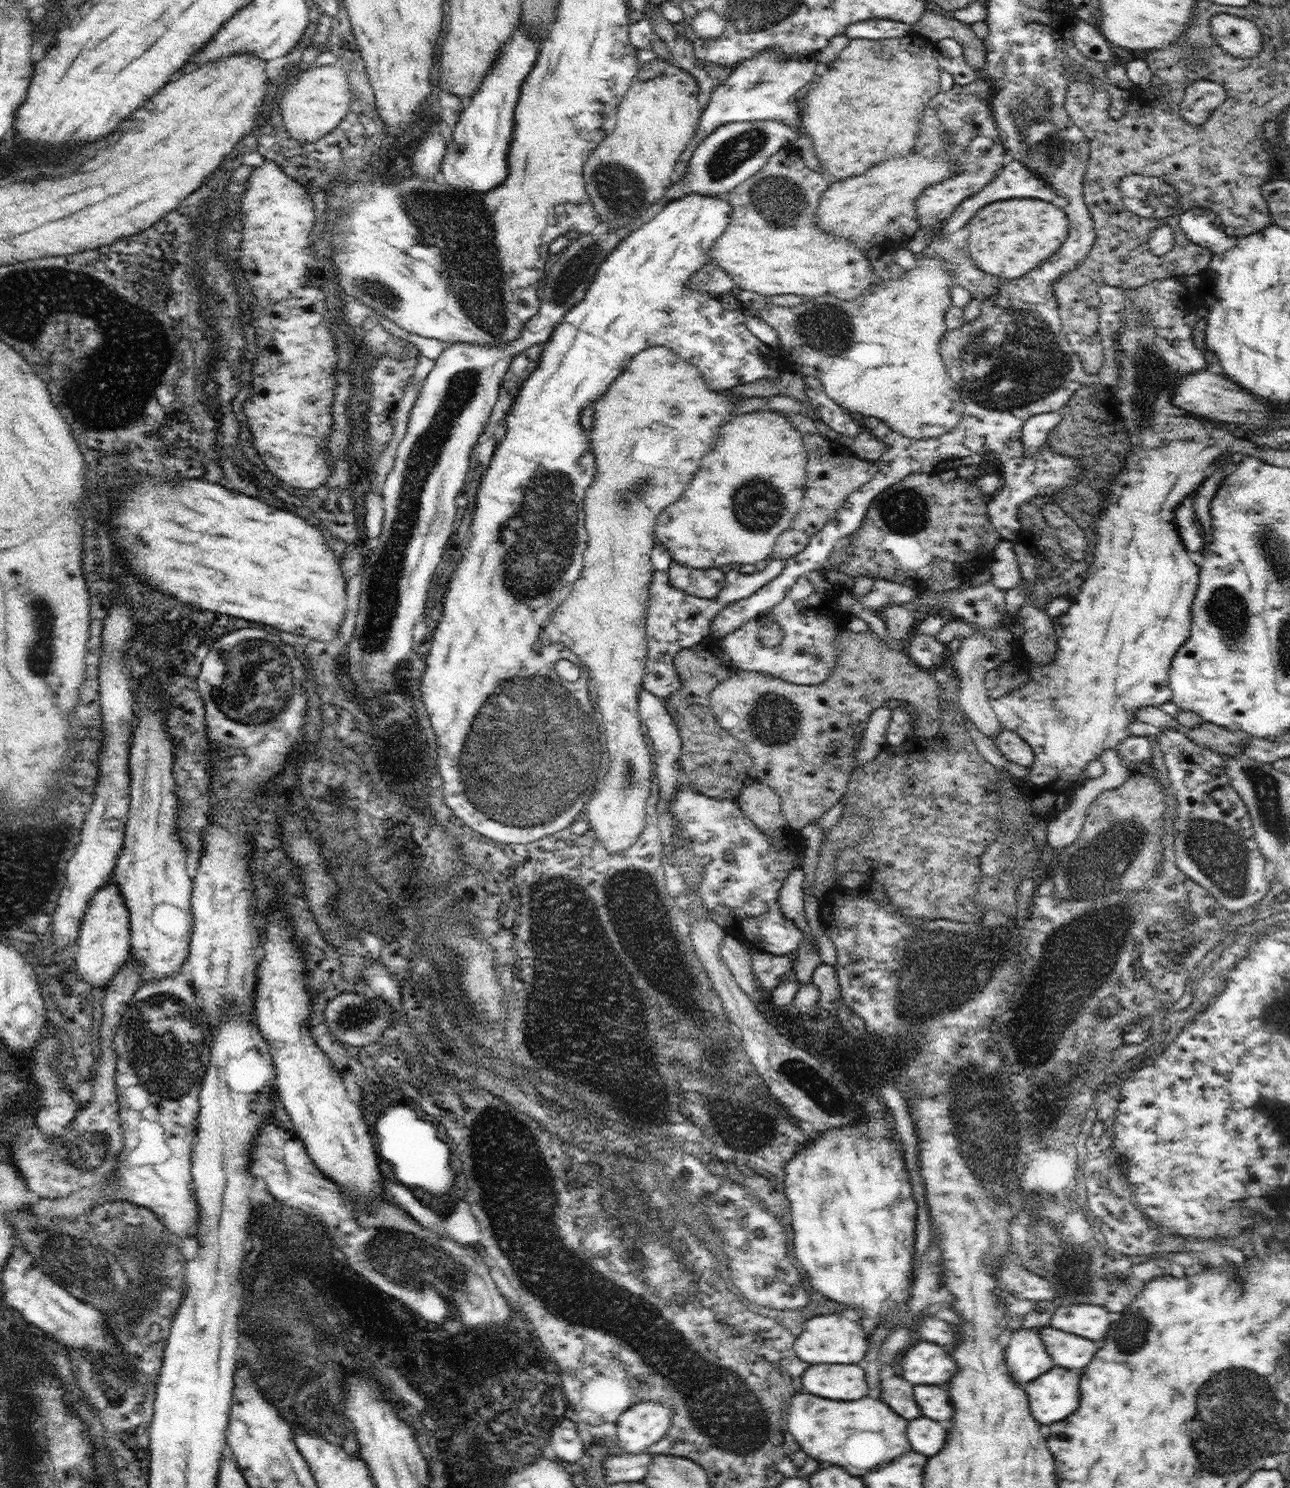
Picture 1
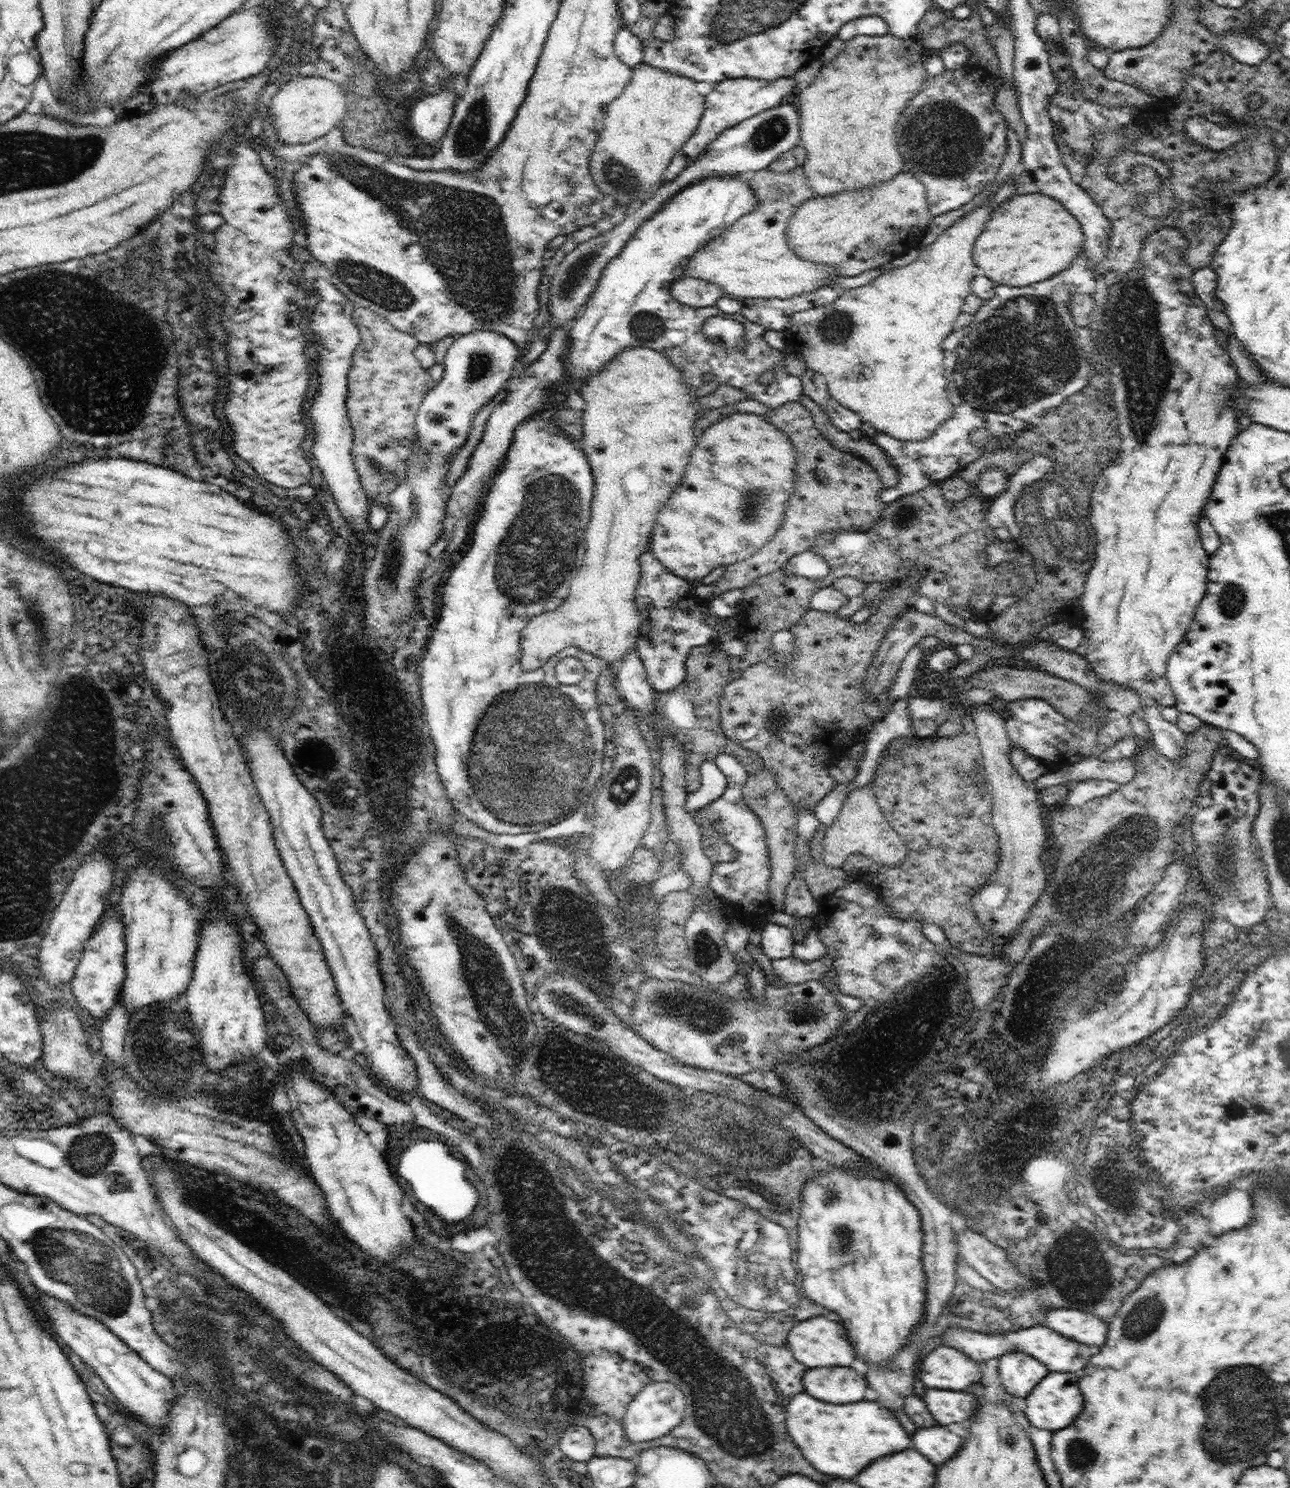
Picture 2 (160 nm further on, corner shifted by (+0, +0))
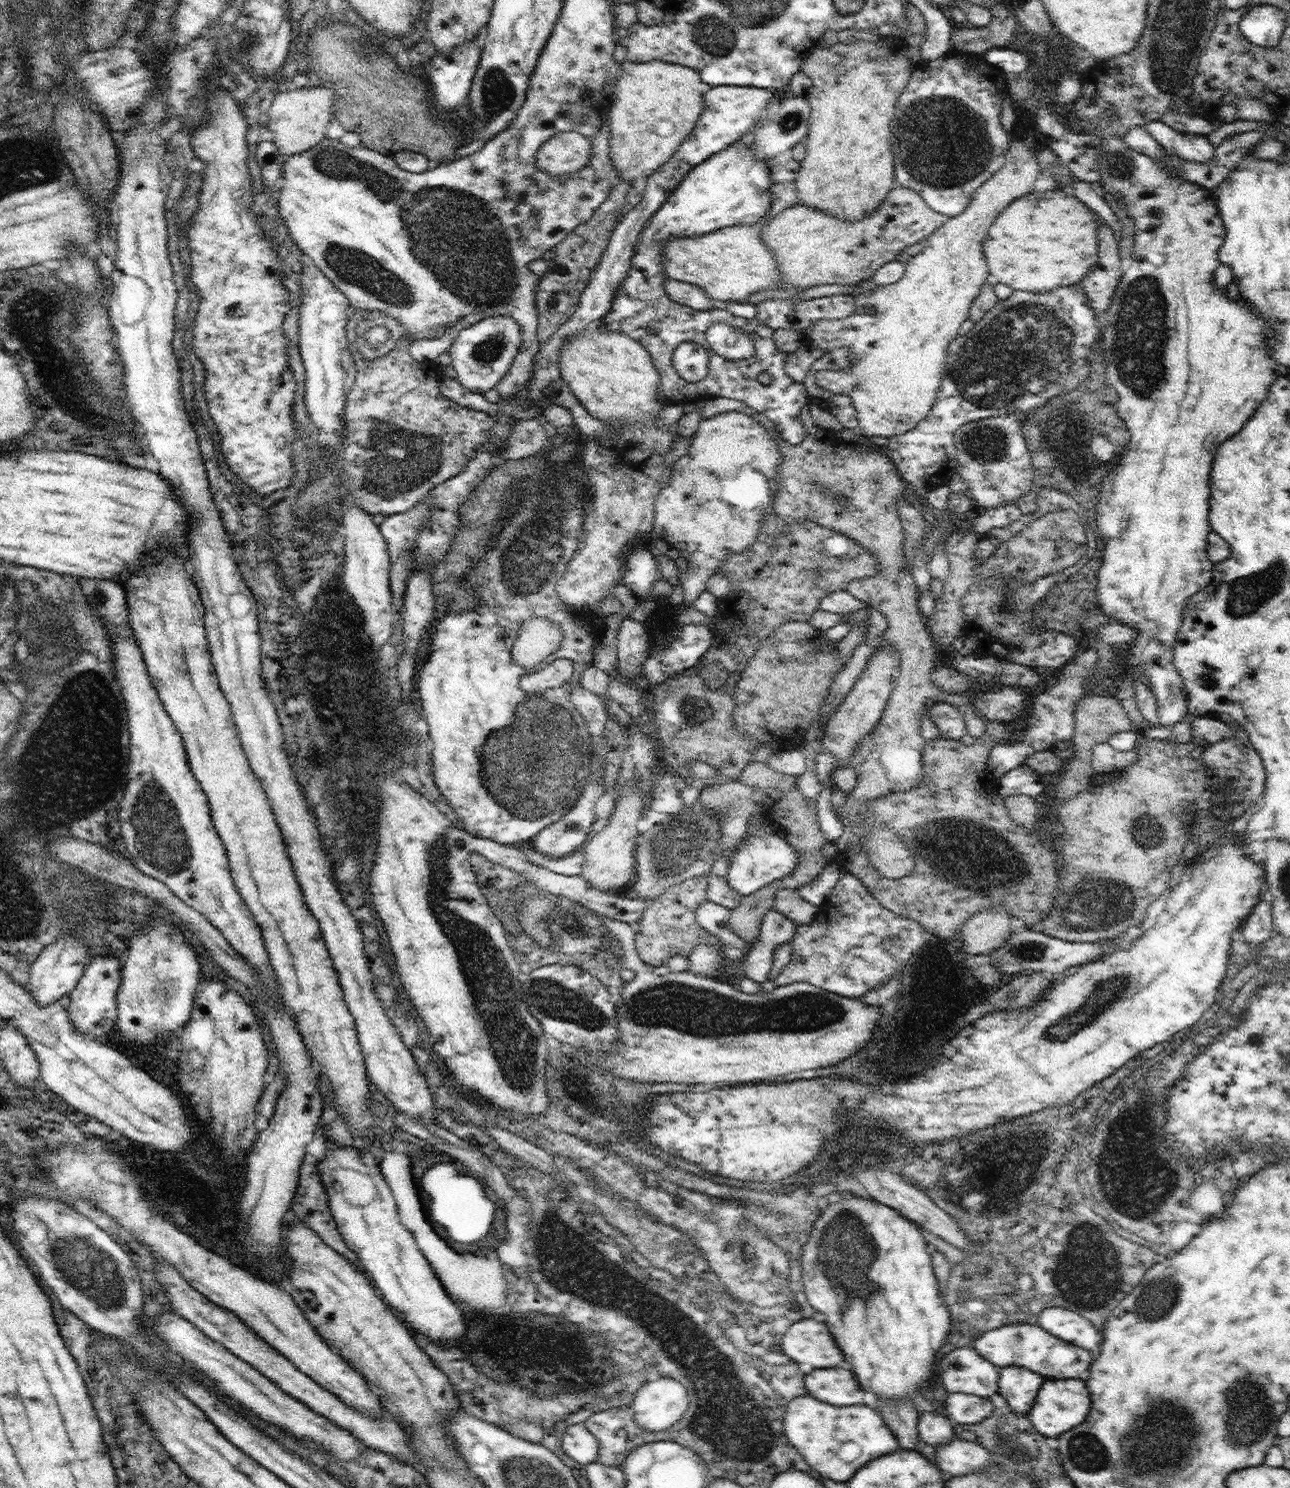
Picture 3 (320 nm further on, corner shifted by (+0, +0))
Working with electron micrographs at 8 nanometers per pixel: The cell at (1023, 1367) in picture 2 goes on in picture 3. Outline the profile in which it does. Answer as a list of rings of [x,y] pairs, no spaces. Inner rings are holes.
[[[1016,1365],[1000,1368],[999,1393],[1014,1412],[1027,1414],[1045,1378]]]

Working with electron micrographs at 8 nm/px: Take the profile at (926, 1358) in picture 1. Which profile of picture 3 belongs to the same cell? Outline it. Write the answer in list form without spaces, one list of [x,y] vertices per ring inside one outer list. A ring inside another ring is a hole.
[[[960,1347],[938,1362],[938,1376],[948,1393],[984,1398],[999,1392],[1000,1368],[988,1362],[973,1347]]]

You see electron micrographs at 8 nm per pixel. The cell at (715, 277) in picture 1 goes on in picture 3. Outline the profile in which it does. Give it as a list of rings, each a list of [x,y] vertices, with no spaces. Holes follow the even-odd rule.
[[[666,277],[664,290],[670,300],[694,310],[708,311],[713,307],[712,299],[708,296],[708,293],[695,284]]]

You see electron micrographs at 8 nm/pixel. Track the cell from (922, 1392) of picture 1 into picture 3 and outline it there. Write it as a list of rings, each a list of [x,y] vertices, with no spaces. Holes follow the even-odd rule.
[[[949,1393],[943,1413],[958,1424],[978,1424],[994,1411],[991,1400],[986,1397],[964,1393]]]

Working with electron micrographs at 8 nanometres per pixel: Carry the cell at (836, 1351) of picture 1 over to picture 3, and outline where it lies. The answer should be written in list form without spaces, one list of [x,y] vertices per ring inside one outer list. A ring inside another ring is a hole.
[[[812,1318],[790,1326],[782,1338],[782,1350],[792,1360],[810,1364],[814,1368],[830,1368],[844,1362],[842,1352],[838,1350],[826,1324]]]

